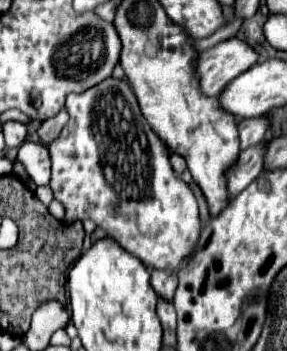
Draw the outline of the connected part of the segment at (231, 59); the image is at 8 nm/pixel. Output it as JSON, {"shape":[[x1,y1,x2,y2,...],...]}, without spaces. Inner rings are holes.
{"shape":[[232,37,220,41,212,49,200,51,196,59,200,91,206,97,218,97,218,93,240,73,250,69,258,61,258,53,244,41]]}

